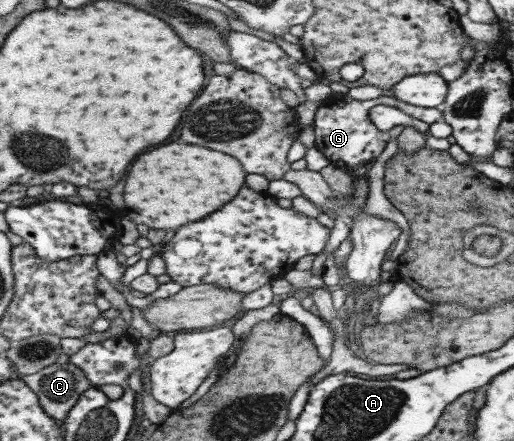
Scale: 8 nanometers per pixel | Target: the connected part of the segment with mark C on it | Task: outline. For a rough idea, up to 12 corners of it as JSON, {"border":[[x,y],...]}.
{"border":[[68,361],[20,379],[44,412],[64,420],[91,388],[84,371]]}

